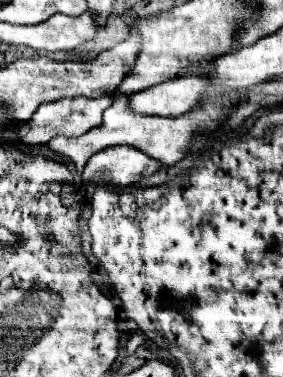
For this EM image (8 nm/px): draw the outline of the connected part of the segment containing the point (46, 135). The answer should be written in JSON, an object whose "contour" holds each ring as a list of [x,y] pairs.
{"contour":[[[73,98],[73,100],[57,100],[51,104],[41,104],[35,116],[29,122],[19,124],[21,140],[29,146],[47,144],[57,136],[83,136],[91,128],[101,124],[101,112],[111,104],[111,100],[91,100],[91,98]]]}

